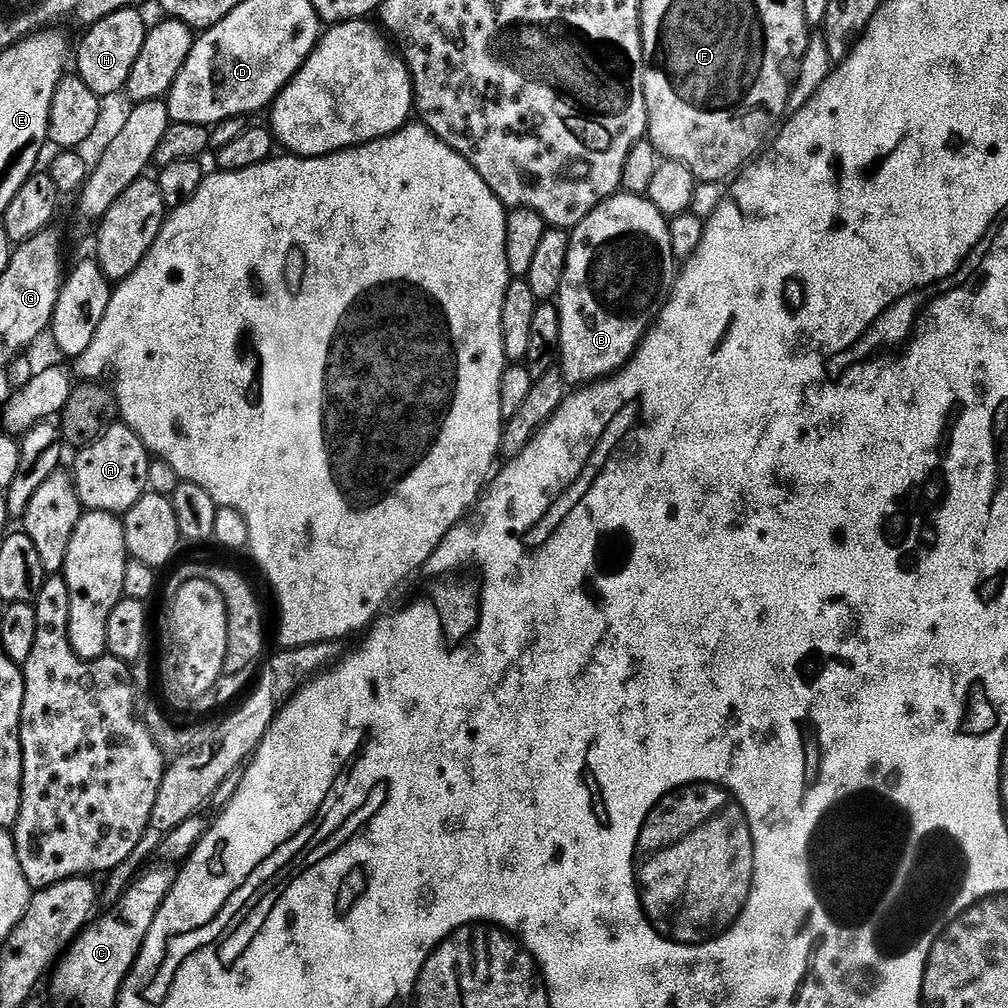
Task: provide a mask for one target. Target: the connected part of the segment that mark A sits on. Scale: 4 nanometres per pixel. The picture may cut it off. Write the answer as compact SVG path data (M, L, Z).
M123 422L111 424L90 444L85 444L79 449L76 461L72 464L72 480L76 483L74 496L85 505L85 509L93 512L111 512L123 514L144 497L149 491L148 484L148 460L150 453L148 448L138 438L133 428Z

